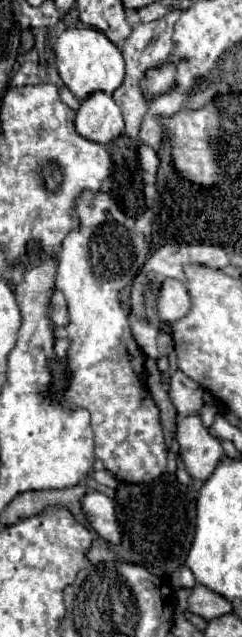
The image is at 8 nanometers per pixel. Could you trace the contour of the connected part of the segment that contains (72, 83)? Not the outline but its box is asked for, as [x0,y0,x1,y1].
[55,28,125,100]

